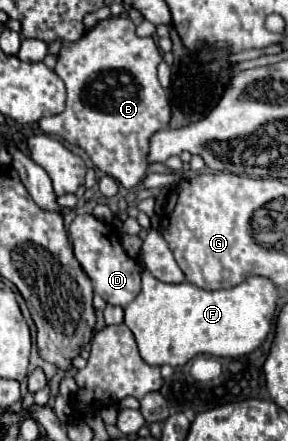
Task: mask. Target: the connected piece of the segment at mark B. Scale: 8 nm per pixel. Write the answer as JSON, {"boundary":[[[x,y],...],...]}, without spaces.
{"boundary":[[[127,16],[97,22],[79,42],[61,46],[55,74],[67,88],[67,106],[61,114],[41,118],[39,128],[81,146],[101,172],[125,188],[137,186],[147,170],[149,136],[171,122],[169,98],[157,78],[161,60],[155,40],[139,38]]]}

